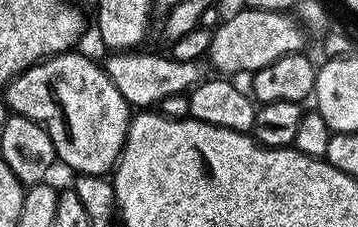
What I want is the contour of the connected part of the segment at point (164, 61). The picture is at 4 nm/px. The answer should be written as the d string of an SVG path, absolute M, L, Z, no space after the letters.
M115 51L110 54L102 68L109 79L131 107L139 111L147 111L158 106L160 101L169 99L169 95L187 93L204 80L202 64L199 61L178 61L170 55L163 57L159 53L143 53L144 51Z

